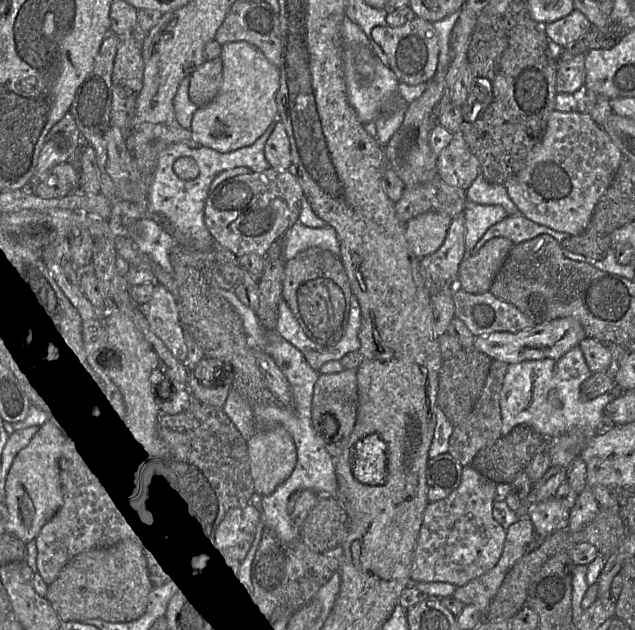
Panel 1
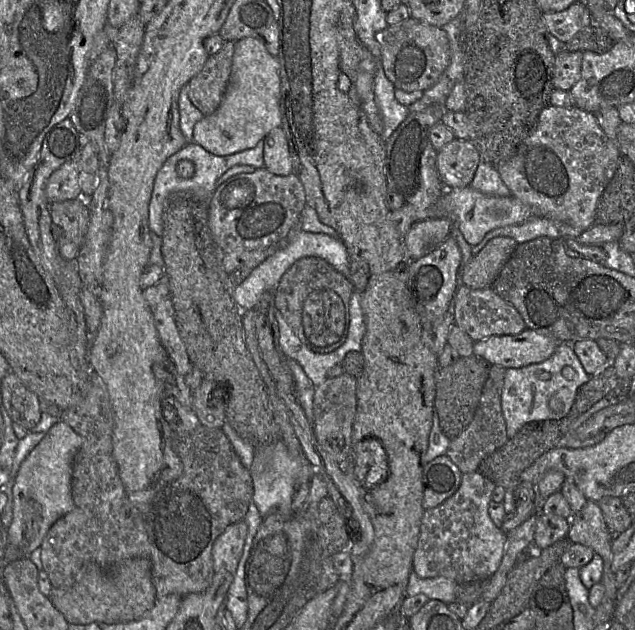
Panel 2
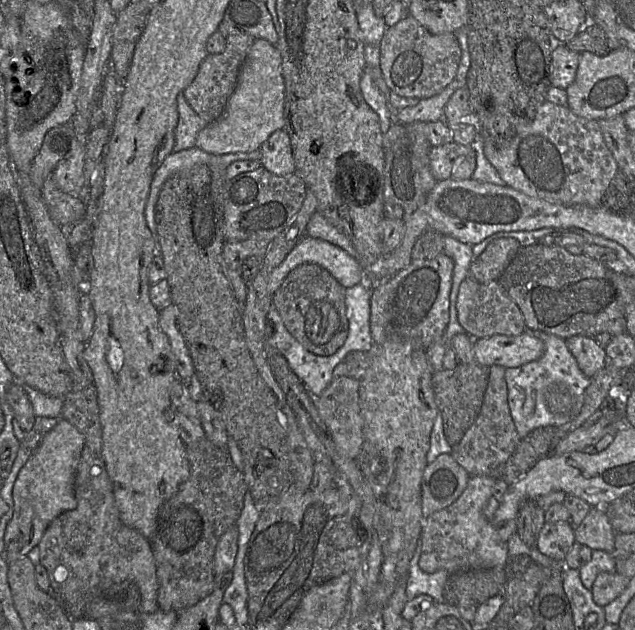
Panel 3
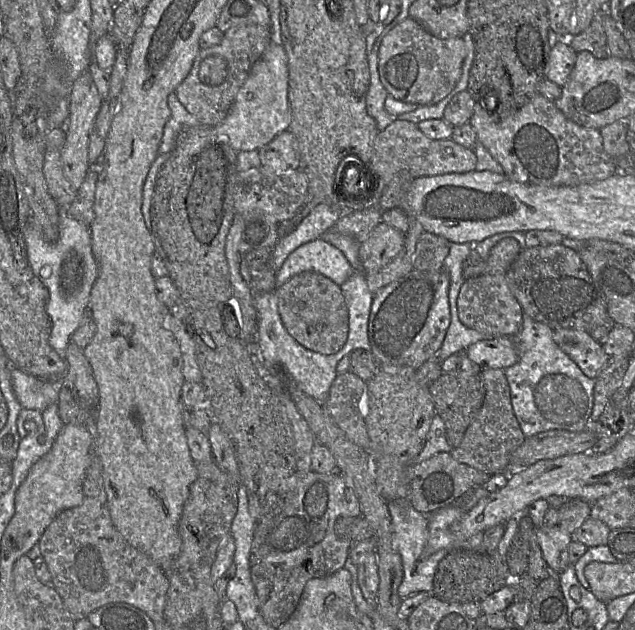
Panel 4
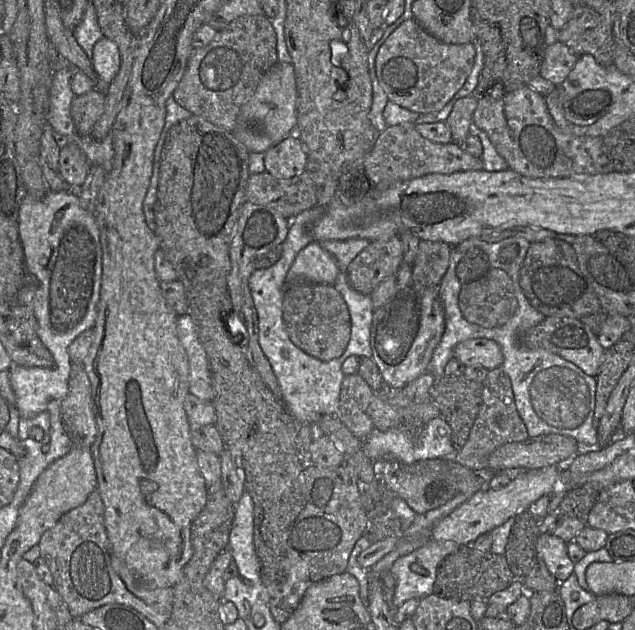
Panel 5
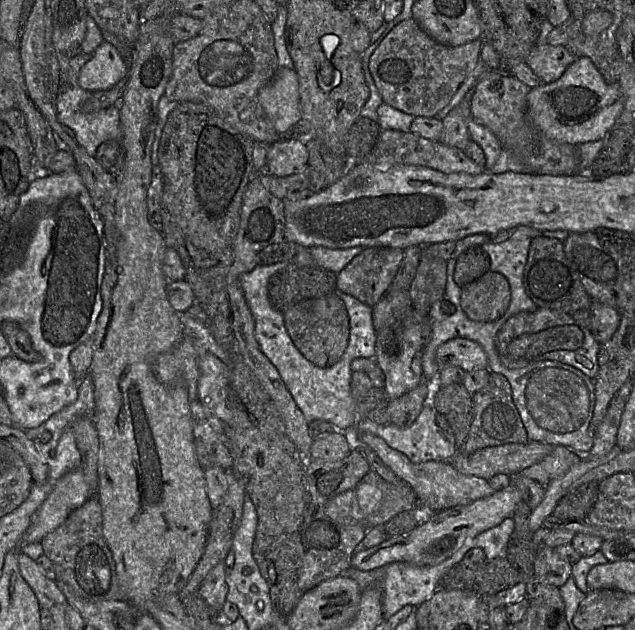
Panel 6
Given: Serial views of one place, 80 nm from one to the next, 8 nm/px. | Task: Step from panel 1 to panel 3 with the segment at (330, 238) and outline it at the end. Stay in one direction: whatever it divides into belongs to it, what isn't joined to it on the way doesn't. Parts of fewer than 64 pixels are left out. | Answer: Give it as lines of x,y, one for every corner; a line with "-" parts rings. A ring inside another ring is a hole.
306,235
270,273
266,284
267,296
272,297
288,273
304,263
325,268
344,288
353,287
365,279
359,262
346,251
323,239

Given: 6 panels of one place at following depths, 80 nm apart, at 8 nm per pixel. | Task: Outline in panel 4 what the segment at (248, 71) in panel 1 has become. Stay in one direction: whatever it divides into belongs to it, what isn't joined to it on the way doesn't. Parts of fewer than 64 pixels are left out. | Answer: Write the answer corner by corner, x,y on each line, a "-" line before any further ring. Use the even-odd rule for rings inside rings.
272,40
261,58
252,66
226,118
214,126
216,135
238,153
258,152
278,134
288,130
291,123
288,81
288,56
285,48

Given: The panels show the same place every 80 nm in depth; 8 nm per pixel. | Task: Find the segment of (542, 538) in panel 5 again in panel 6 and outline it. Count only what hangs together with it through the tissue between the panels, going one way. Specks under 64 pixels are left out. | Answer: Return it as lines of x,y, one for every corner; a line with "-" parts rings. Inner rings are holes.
542,545
536,554
533,575
543,583
560,588
572,575
572,564
561,558
555,548

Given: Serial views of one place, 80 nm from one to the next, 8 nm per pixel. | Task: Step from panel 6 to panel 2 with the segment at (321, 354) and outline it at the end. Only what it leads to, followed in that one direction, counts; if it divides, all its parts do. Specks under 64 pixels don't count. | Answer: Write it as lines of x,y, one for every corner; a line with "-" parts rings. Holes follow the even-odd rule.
308,256
297,260
282,276
275,291
277,311
299,339
313,352
326,354
345,341
349,327
349,301
353,292
351,281
327,261

